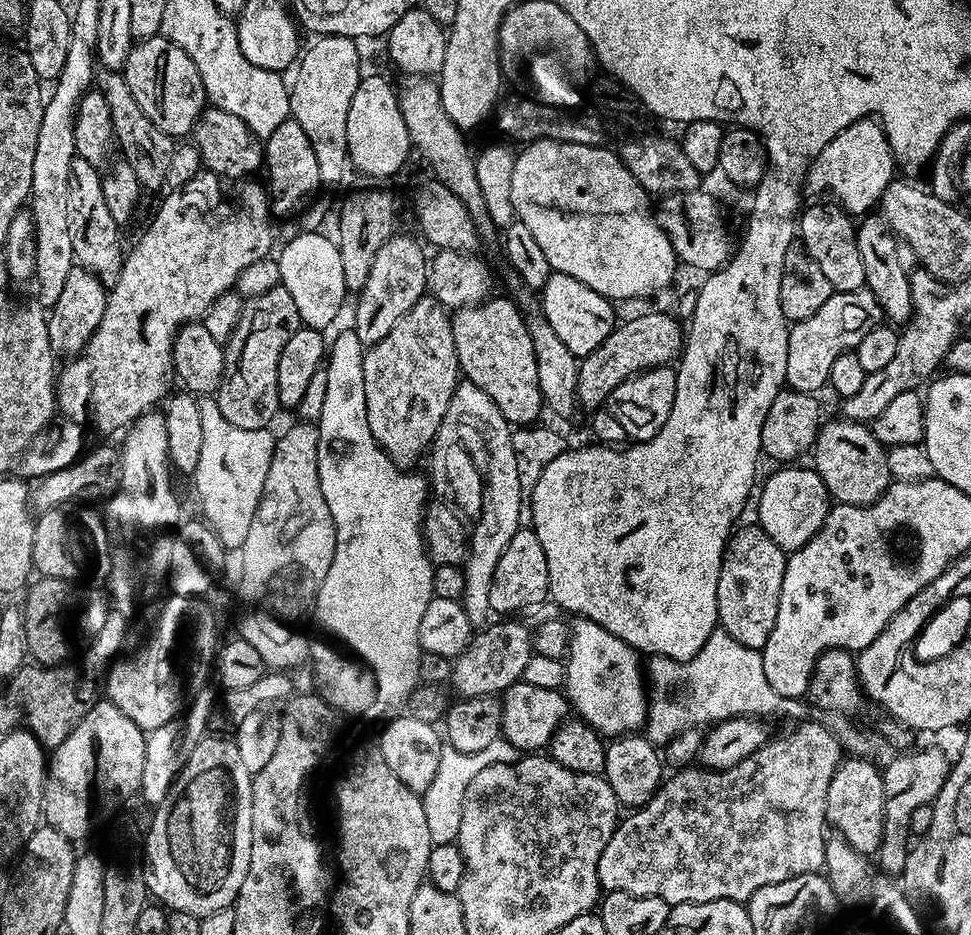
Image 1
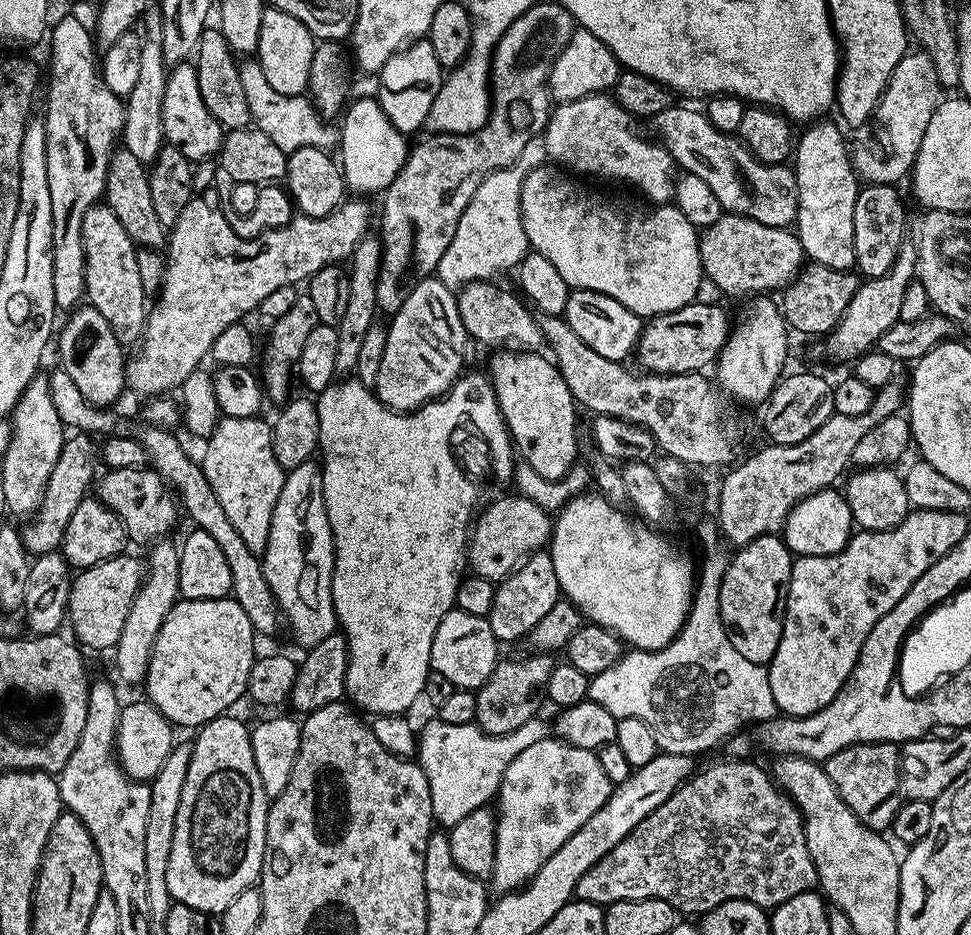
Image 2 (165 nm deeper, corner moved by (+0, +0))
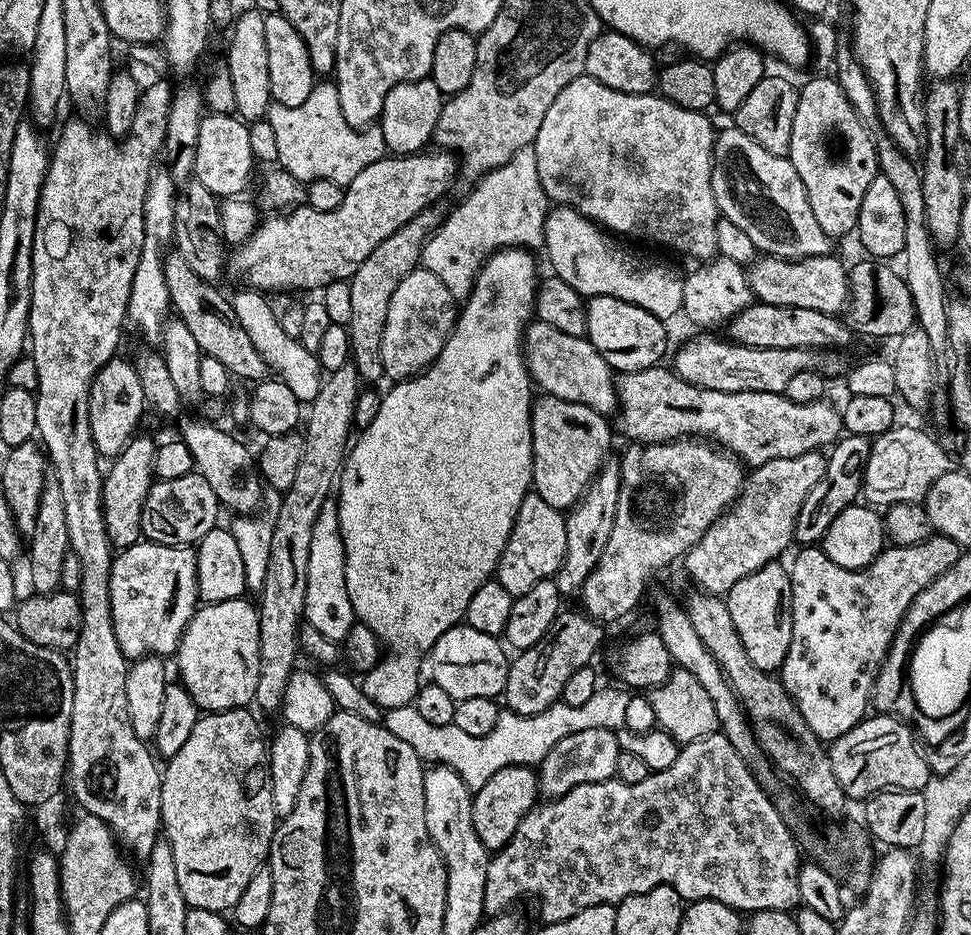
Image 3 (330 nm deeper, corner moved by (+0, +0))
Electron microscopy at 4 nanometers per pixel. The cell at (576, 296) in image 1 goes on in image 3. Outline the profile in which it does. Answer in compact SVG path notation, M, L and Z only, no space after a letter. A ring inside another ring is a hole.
M594 296L586 304L587 339L606 358L606 362L617 373L637 372L643 368L654 368L661 363L664 351L668 348L668 332L665 321L654 314L622 302L613 296Z

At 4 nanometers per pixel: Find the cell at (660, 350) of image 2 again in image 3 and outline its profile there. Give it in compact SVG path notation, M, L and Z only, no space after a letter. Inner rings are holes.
M753 302L726 325L727 339L734 344L754 346L762 350L794 350L814 348L817 350L840 350L854 341L853 332L839 315L831 316L822 310L806 310L806 306L774 306Z

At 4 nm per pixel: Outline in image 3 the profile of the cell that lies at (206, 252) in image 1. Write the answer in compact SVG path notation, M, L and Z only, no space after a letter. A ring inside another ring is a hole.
M421 150L411 154L385 154L378 162L370 162L358 178L344 189L342 202L334 210L319 212L307 206L296 206L289 216L276 216L256 225L252 235L231 249L226 260L226 272L237 280L237 285L255 288L265 294L280 292L283 288L316 288L322 290L330 282L349 281L352 275L370 258L371 252L386 242L394 230L406 226L422 210L433 207L448 192L448 187L458 176L458 160L451 151Z

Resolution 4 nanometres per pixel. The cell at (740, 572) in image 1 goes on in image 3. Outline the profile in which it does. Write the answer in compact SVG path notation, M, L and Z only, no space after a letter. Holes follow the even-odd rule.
M773 562L754 570L754 574L746 574L746 578L734 582L726 594L734 630L738 630L738 638L742 638L746 654L750 654L750 662L754 662L758 670L773 674L779 673L786 650L790 650L792 633L792 577L789 569L782 565Z

